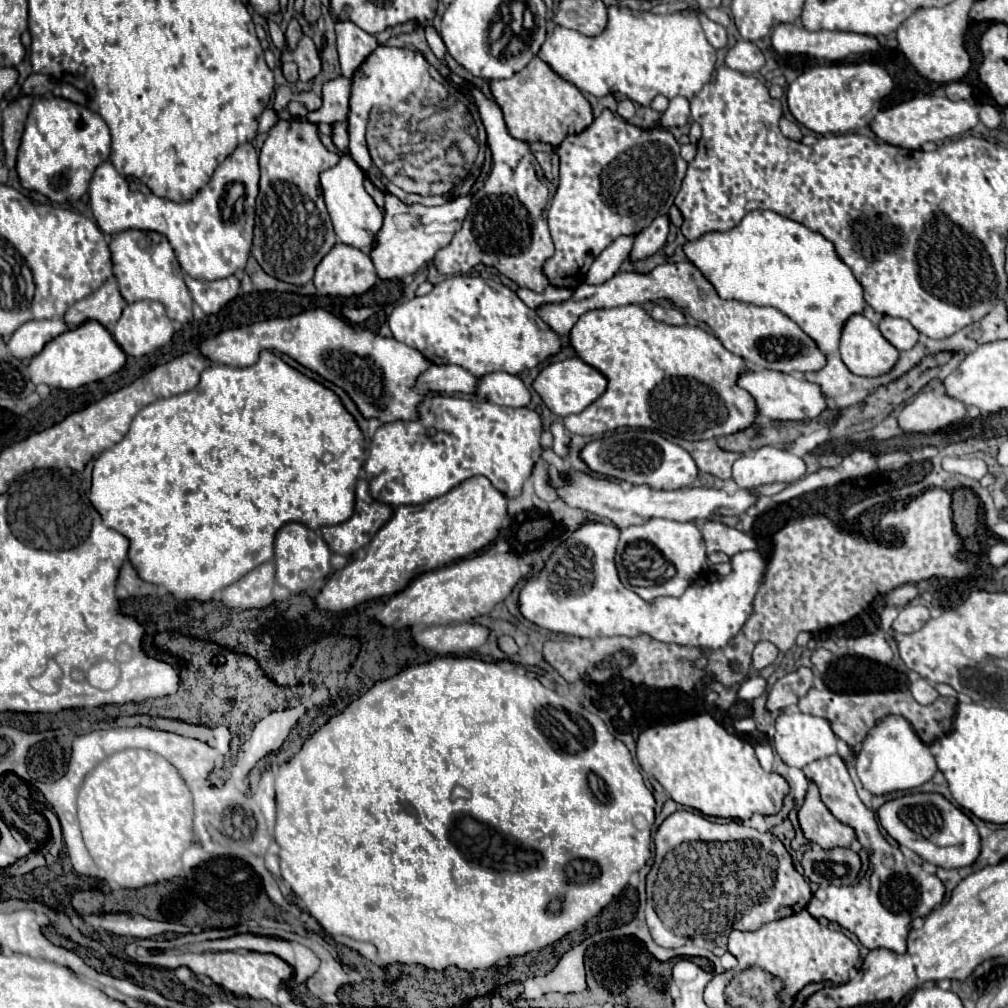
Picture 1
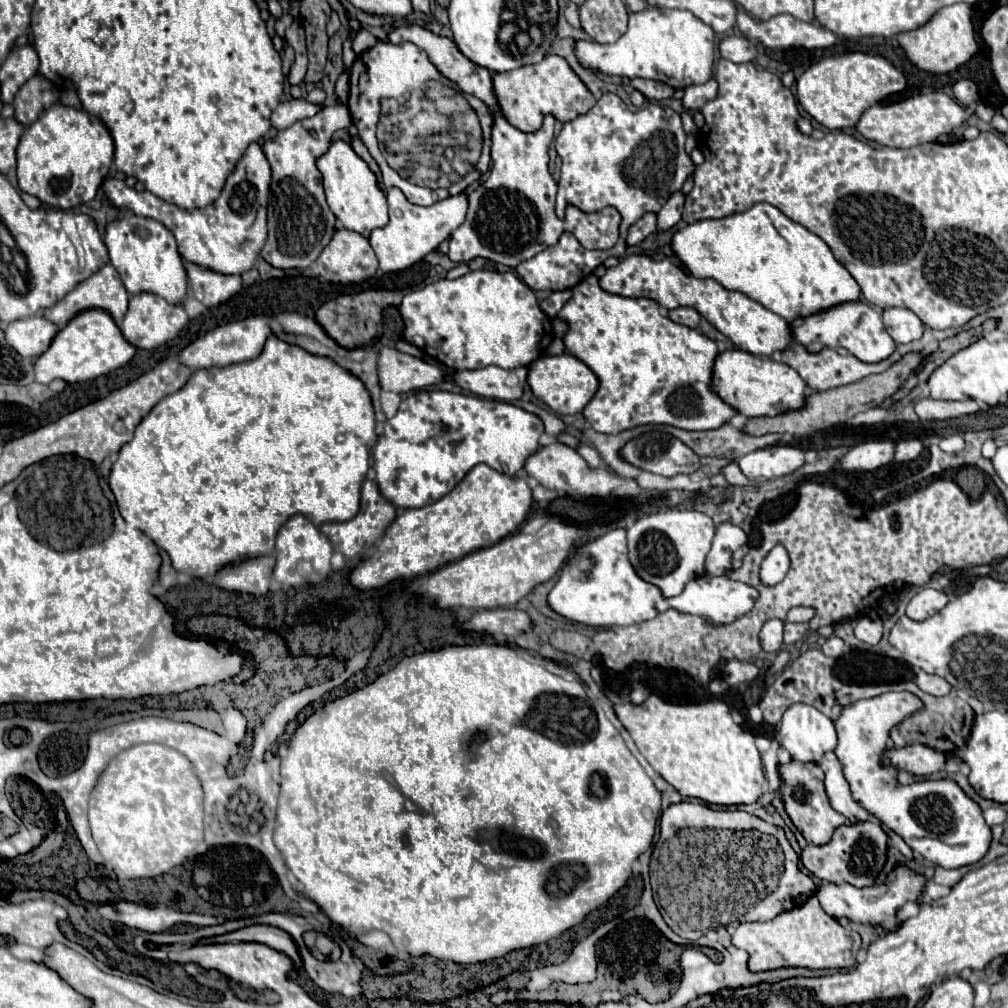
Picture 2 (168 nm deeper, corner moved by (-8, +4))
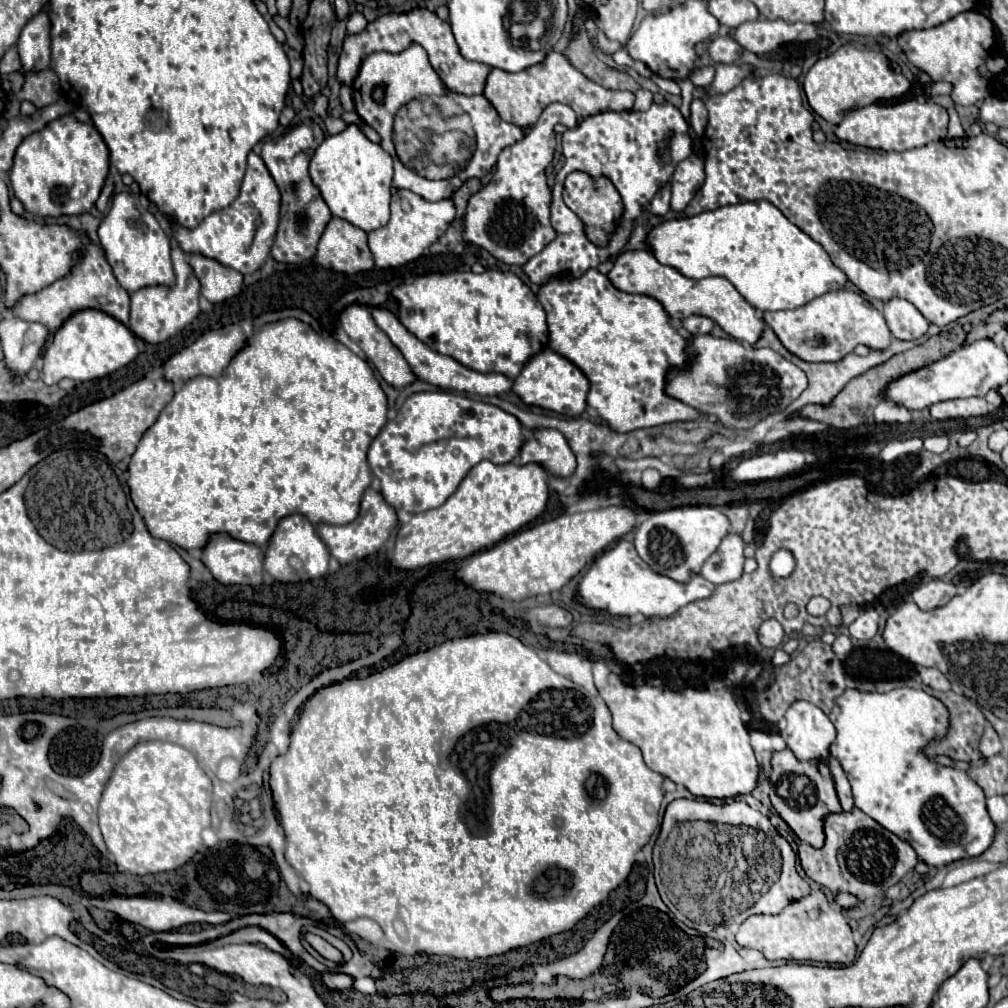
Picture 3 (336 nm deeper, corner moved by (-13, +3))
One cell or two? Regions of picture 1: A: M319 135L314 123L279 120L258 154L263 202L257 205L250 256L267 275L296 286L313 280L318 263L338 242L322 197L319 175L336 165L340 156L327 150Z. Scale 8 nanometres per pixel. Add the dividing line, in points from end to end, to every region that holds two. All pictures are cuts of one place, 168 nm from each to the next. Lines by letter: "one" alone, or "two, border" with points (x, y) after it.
A: one

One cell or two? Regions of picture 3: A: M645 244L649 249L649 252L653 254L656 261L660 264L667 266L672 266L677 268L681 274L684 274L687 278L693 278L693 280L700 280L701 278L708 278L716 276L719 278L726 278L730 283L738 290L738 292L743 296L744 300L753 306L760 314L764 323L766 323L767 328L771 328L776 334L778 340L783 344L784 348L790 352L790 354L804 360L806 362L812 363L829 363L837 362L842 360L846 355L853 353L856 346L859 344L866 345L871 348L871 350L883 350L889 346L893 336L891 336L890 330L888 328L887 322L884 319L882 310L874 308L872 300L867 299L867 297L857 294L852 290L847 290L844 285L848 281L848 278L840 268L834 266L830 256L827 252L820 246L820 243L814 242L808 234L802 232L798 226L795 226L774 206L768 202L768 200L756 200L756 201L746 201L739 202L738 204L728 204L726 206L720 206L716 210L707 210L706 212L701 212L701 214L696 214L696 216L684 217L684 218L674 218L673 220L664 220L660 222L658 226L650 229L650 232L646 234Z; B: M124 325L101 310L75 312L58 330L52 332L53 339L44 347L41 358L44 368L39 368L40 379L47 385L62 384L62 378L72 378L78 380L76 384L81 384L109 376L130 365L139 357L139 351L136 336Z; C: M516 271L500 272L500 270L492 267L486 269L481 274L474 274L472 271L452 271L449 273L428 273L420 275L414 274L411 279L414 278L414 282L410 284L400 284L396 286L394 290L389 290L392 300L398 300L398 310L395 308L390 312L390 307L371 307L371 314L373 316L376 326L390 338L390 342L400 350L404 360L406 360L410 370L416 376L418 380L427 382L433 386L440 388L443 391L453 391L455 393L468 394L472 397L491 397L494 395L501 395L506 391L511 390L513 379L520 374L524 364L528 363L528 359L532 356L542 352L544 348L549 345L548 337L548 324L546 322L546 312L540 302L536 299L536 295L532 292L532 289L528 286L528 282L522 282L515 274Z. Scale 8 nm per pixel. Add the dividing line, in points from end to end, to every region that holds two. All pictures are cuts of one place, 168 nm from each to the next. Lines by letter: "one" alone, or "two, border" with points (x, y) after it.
A: two, border (844, 287), (826, 291), (791, 309), (764, 310), (760, 314)
B: one
C: two, border (395, 311), (408, 330), (436, 351), (476, 371), (502, 373), (512, 381)

